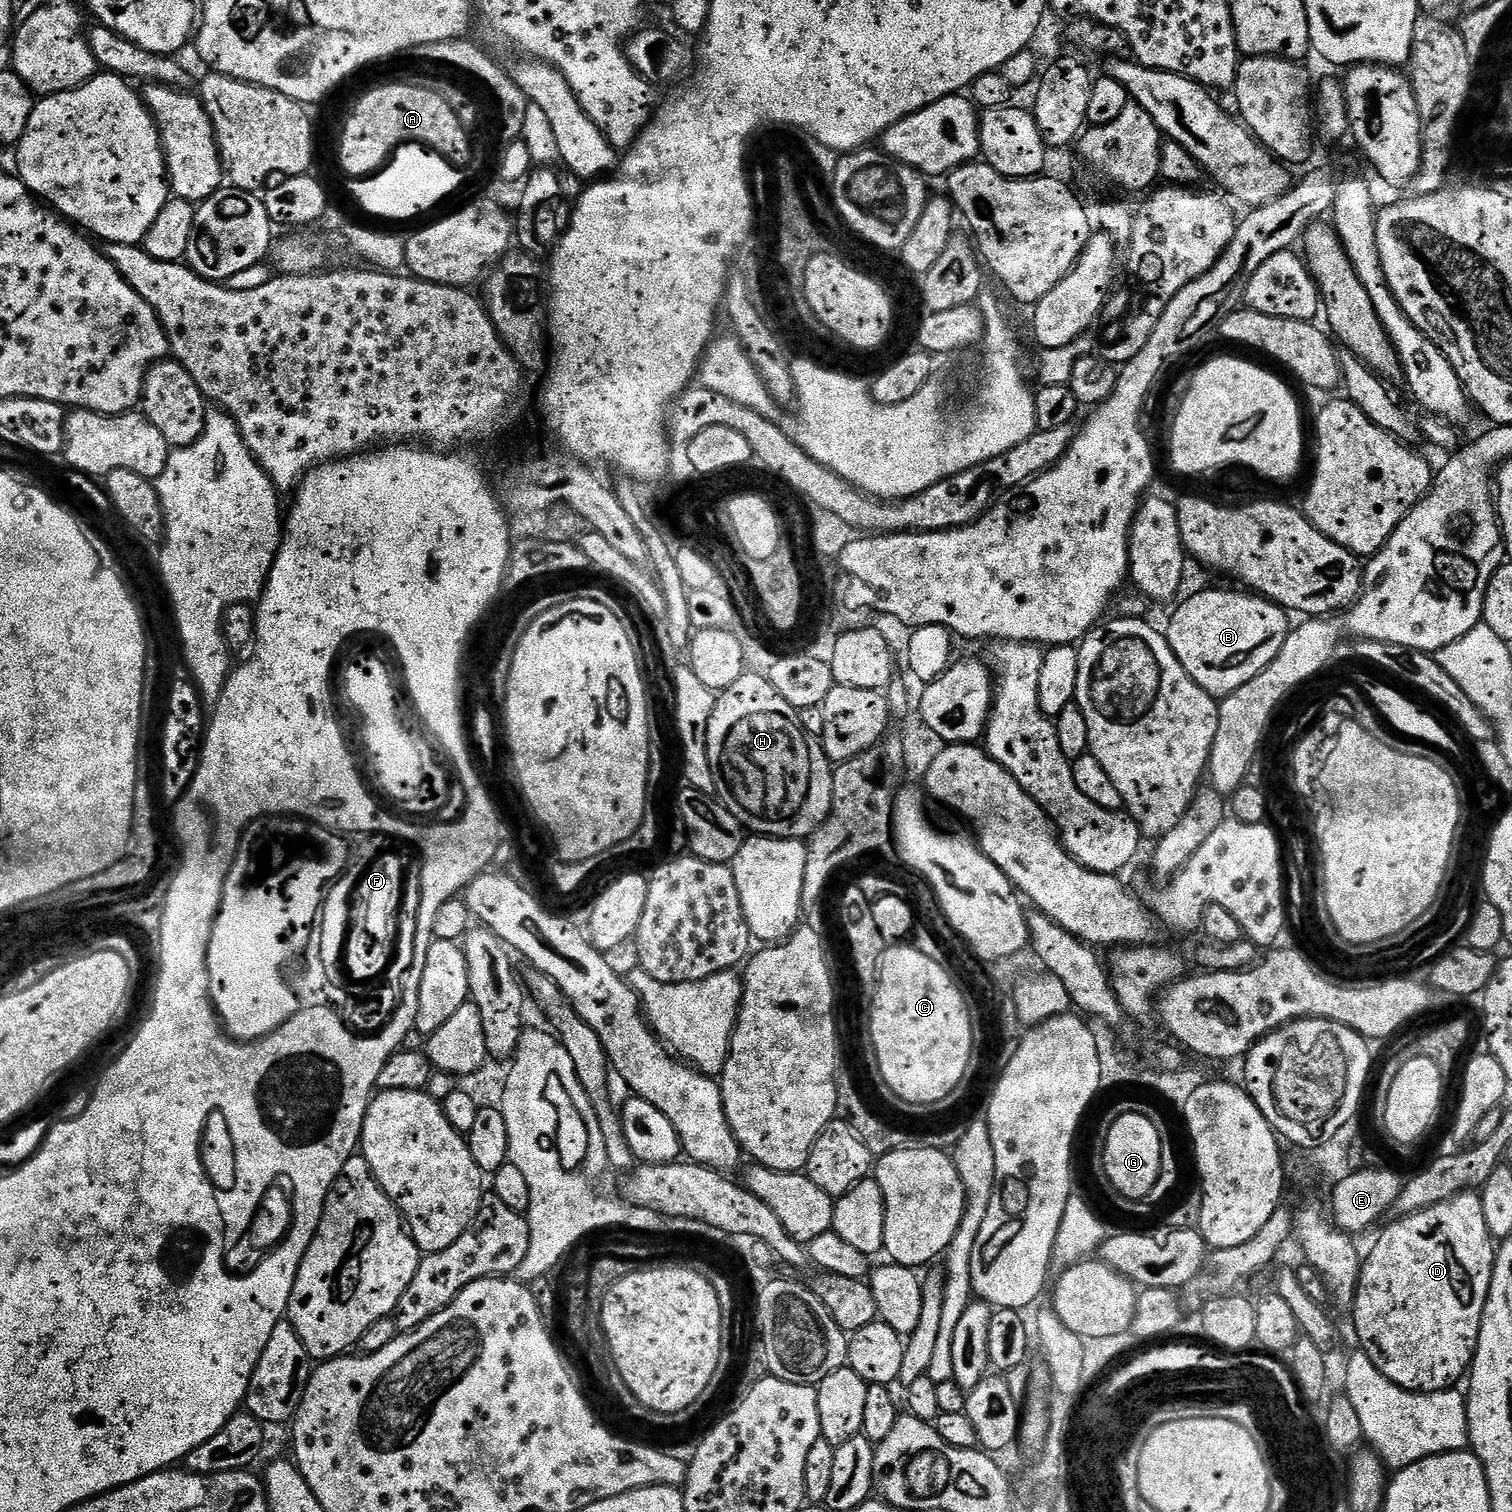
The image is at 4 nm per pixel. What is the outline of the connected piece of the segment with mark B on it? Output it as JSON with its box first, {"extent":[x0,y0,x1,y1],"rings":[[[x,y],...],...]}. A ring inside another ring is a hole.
{"extent":[1166,588,1290,698],"rings":[[[1212,588],[1209,592],[1196,592],[1189,600],[1181,599],[1175,605],[1176,613],[1173,614],[1168,628],[1166,627],[1168,644],[1174,650],[1178,662],[1182,662],[1186,674],[1190,674],[1190,678],[1194,678],[1194,682],[1198,682],[1202,690],[1217,698],[1237,692],[1239,688],[1246,686],[1246,682],[1266,670],[1282,650],[1290,631],[1290,616],[1285,609],[1259,594],[1244,592],[1223,592],[1220,588]]]}

